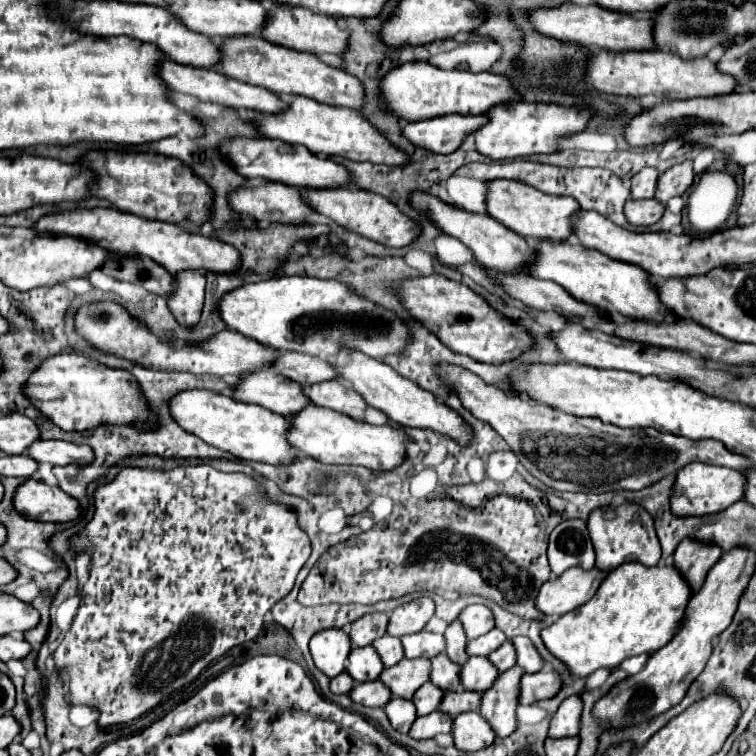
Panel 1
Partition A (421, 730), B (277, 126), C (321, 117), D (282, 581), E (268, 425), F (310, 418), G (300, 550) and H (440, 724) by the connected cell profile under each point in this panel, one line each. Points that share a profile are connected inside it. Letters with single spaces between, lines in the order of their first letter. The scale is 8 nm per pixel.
A H
B C
D G
E
F

